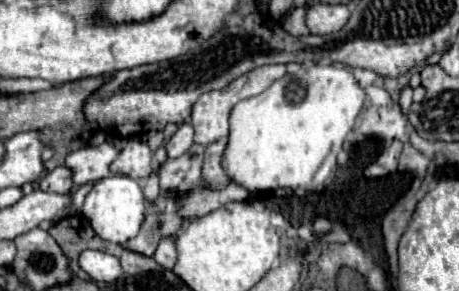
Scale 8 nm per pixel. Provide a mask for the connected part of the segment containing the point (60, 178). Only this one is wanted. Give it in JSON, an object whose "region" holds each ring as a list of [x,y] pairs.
{"region":[[[59,166],[51,172],[47,172],[45,178],[41,178],[39,188],[45,192],[57,192],[57,194],[69,194],[73,188],[71,182],[71,170],[65,166]]]}

